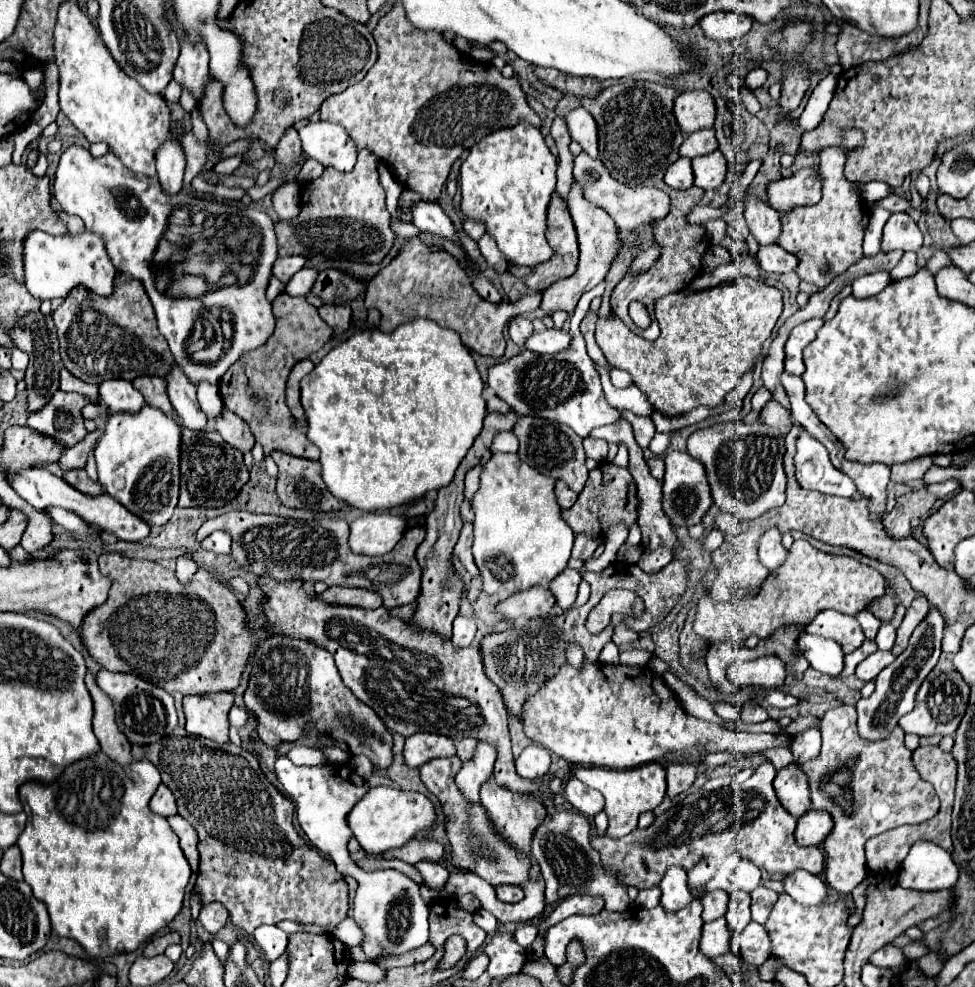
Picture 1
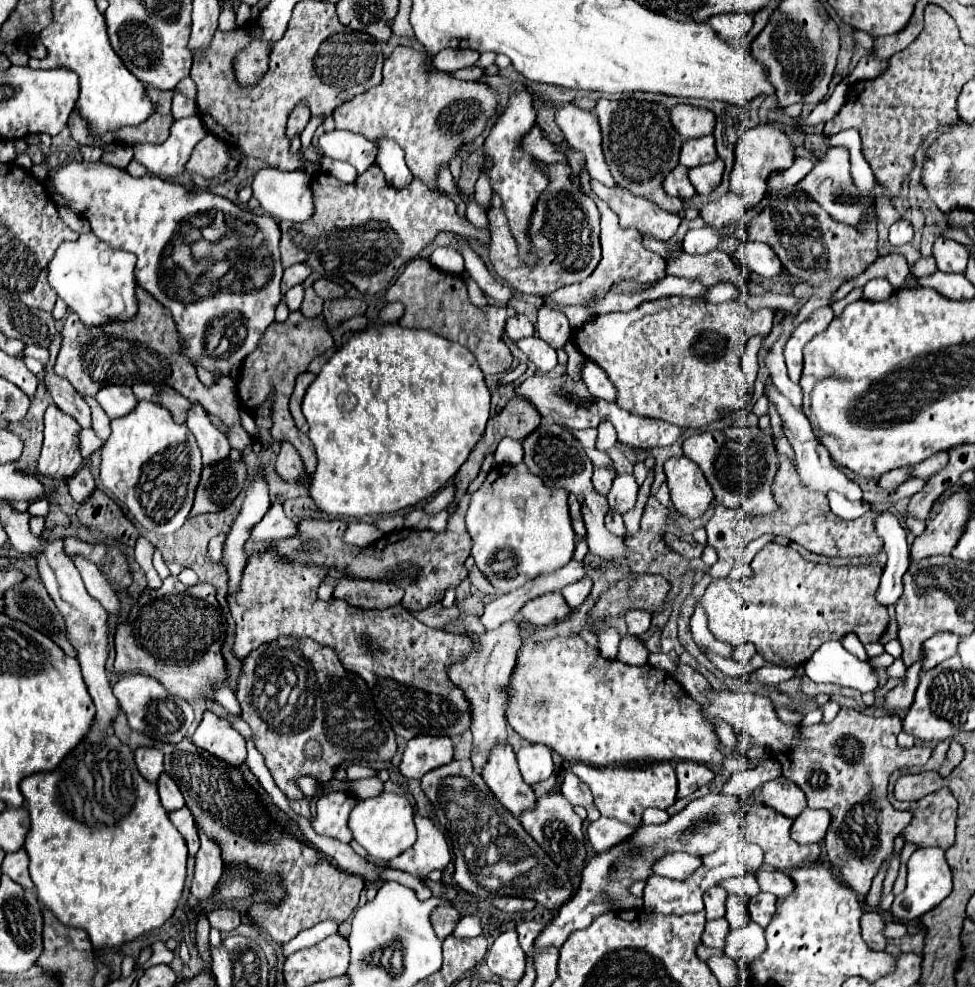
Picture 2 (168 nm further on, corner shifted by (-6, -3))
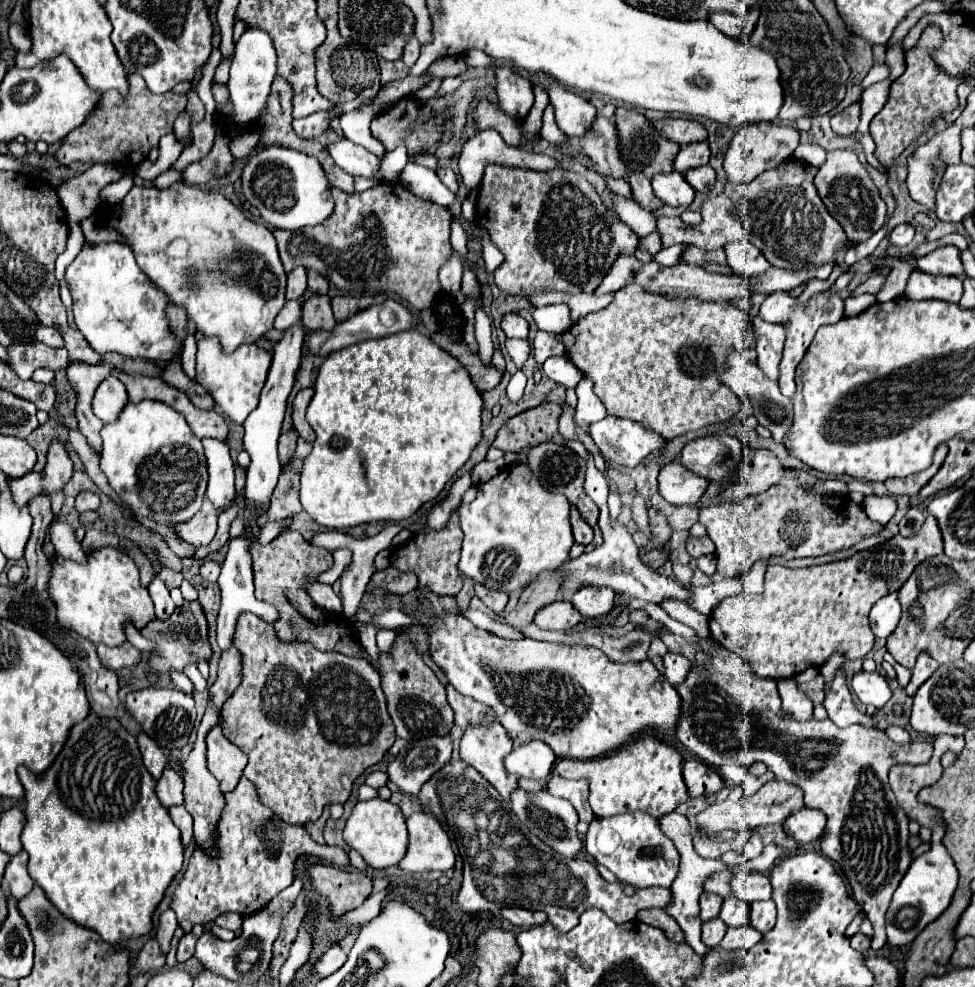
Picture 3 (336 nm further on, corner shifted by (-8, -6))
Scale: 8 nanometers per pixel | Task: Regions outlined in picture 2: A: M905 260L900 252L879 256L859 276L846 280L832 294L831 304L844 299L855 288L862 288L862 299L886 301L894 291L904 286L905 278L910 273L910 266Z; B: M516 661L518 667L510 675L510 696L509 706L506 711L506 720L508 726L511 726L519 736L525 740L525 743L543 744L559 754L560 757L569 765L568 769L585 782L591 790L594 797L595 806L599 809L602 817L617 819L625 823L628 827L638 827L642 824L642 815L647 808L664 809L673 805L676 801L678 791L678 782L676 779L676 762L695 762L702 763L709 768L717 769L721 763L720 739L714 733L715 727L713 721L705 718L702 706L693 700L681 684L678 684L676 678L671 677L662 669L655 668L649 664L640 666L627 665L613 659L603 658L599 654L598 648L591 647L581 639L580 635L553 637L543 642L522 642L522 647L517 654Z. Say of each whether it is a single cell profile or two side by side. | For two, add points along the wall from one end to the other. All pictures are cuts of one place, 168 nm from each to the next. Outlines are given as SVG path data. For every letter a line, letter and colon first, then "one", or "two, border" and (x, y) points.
A: two, border (862, 288), (871, 278), (883, 276), (895, 290)
B: two, border (570, 763), (581, 761), (598, 767), (644, 764), (656, 761), (671, 761), (674, 763)

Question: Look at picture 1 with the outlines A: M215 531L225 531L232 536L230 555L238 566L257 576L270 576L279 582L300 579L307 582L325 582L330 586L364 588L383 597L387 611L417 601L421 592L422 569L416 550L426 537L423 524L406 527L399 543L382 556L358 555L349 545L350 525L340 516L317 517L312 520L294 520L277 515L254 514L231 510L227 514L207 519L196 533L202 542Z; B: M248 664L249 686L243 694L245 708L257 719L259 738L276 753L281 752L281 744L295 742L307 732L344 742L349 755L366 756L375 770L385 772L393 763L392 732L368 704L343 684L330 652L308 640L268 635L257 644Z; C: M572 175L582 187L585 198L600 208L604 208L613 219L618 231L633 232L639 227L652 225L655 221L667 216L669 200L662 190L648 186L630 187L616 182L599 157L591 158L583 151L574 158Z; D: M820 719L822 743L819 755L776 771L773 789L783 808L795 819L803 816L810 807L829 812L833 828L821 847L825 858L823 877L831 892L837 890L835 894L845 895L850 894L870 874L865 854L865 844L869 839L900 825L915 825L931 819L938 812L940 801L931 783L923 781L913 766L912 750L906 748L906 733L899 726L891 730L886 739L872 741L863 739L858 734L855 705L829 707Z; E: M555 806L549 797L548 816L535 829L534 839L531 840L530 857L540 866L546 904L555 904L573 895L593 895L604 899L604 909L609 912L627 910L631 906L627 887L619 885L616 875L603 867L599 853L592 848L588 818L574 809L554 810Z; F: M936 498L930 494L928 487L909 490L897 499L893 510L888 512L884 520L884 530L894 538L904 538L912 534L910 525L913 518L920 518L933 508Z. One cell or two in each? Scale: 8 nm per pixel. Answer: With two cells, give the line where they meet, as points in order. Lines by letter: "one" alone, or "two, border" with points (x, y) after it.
A: one
B: one
C: one
D: two, border (798, 764), (807, 777), (811, 806)
E: one
F: one

